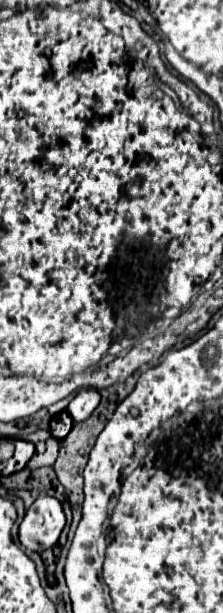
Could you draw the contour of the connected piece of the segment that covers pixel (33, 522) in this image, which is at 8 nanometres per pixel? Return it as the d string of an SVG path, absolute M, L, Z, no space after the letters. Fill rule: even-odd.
M37 497L19 525L19 541L31 551L45 551L59 541L65 513L55 497Z

